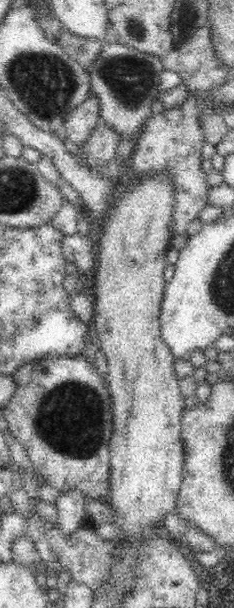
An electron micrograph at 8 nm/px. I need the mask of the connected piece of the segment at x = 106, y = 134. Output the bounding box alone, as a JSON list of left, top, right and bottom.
[81,122,121,169]

